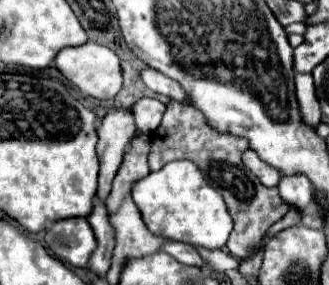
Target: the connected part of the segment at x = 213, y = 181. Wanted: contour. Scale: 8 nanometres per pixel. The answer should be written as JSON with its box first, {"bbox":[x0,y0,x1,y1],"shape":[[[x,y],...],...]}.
{"bbox":[149,100,289,258],"shape":[[[171,100],[167,104],[163,122],[153,136],[155,138],[149,154],[149,168],[153,172],[171,160],[193,160],[205,172],[207,182],[221,192],[227,210],[235,222],[235,228],[227,240],[227,248],[235,258],[245,258],[249,246],[255,244],[259,236],[263,236],[275,222],[279,222],[289,212],[287,202],[281,200],[277,188],[263,186],[257,176],[251,174],[251,170],[247,170],[241,162],[241,154],[249,148],[249,142],[245,138],[213,130],[211,126],[207,126],[207,120],[203,120],[203,114],[199,114],[195,106]]]}

